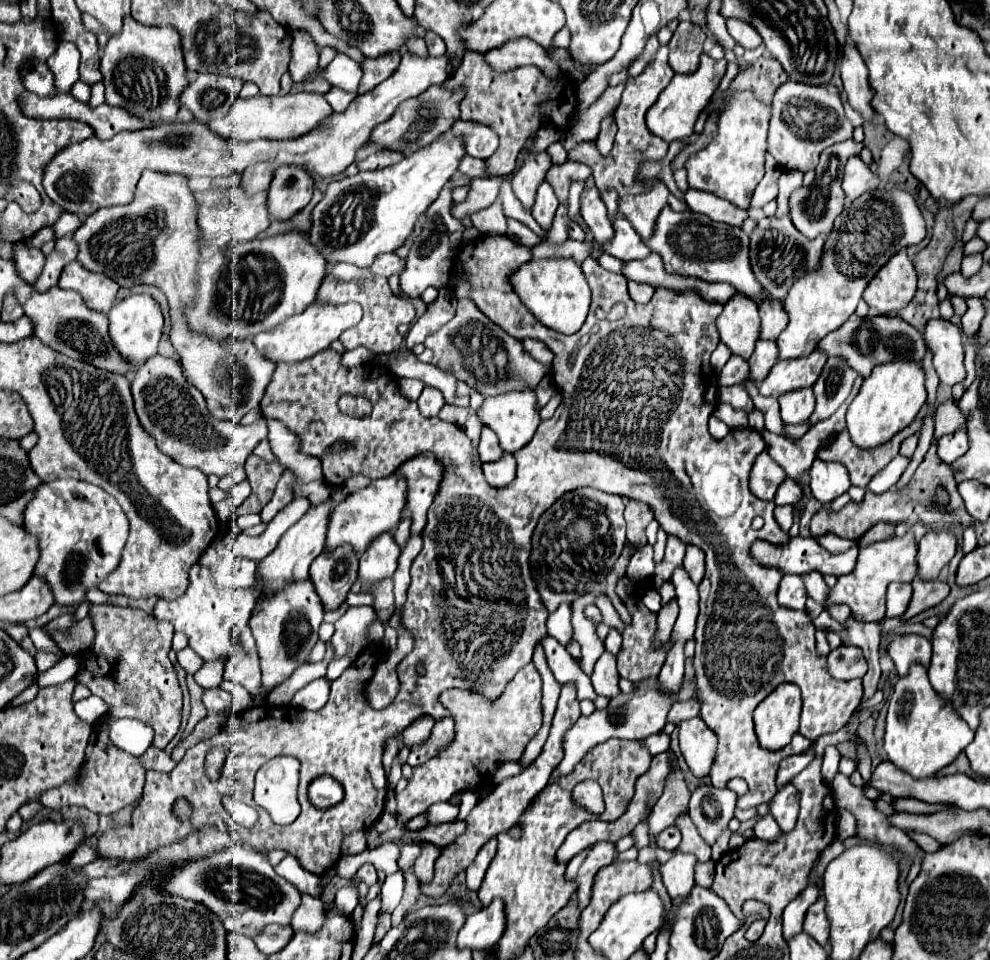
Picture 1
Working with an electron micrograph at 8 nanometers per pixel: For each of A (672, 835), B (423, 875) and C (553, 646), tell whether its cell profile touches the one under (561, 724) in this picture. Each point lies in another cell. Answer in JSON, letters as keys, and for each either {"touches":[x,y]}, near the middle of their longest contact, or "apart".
{"A":"apart","B":{"touches":[434,871]},"C":{"touches":[575,689]}}

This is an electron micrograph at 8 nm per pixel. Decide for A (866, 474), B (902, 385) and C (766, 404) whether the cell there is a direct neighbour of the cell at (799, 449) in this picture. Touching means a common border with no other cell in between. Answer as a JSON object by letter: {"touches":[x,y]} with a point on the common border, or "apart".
{"A":{"touches":[837,432]},"B":{"touches":[850,404]},"C":{"touches":[773,431]}}

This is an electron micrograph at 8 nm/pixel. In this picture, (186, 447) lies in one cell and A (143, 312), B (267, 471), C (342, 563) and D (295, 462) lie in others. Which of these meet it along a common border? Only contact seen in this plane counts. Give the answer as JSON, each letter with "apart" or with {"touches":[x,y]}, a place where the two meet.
{"A":{"touches":[146,360]},"B":{"touches":[245,465]},"C":"apart","D":{"touches":[267,428]}}

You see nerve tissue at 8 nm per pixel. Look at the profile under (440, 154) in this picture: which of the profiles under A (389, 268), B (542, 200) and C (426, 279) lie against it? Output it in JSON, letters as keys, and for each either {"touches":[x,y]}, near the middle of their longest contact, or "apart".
{"A":{"touches":[377,256]},"B":"apart","C":{"touches":[438,194]}}

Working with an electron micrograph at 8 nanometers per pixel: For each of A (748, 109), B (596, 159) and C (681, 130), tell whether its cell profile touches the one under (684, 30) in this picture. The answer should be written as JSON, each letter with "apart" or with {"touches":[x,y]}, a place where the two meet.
{"A":"apart","B":{"touches":[669,61]},"C":{"touches":[693,71]}}

